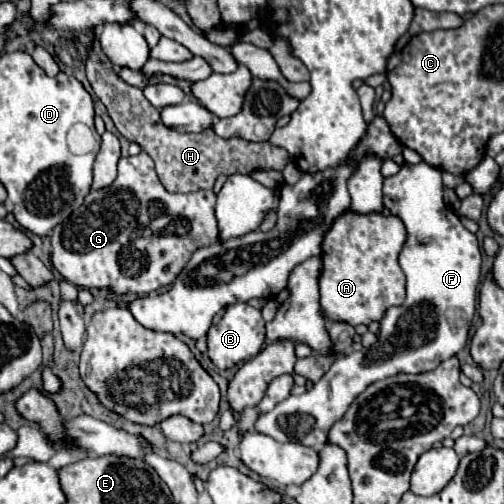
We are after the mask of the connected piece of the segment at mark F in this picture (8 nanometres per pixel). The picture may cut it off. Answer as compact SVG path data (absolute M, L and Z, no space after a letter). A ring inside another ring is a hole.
M426 162L420 164L404 164L402 170L396 176L390 176L384 180L384 206L402 222L408 230L408 242L404 244L400 252L400 268L406 274L406 300L402 306L394 306L386 310L386 316L380 322L378 342L372 348L364 348L360 352L348 352L340 354L340 358L334 360L330 370L304 394L300 396L288 396L284 402L280 402L272 412L266 412L256 420L256 430L272 436L278 442L300 442L304 446L320 450L326 444L326 436L330 426L340 420L348 406L354 402L354 398L366 390L376 380L394 376L394 374L420 374L434 370L442 360L456 356L468 342L468 330L476 308L476 288L480 282L480 264L482 254L478 240L472 232L468 232L462 222L458 220L456 212L446 208L442 200L442 178L440 170L434 166L428 166Z

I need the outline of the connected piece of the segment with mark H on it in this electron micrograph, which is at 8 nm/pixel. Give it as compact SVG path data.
M98 42L88 56L86 76L94 94L106 106L116 130L128 142L140 144L142 150L152 156L152 160L156 162L160 182L168 192L204 190L212 188L220 174L230 176L230 174L252 174L254 170L284 170L286 164L290 162L290 154L280 146L272 146L270 142L248 142L244 138L224 140L212 128L200 134L186 134L164 126L164 122L160 122L160 112L144 98L142 90L118 78L114 64L104 56Z

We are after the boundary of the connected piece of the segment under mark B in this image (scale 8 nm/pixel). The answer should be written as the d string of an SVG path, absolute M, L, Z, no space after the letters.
M232 304L224 310L222 318L206 334L208 358L214 362L216 368L228 370L254 358L262 350L264 340L266 340L266 334L264 334L264 320L260 310L252 308L250 304Z

